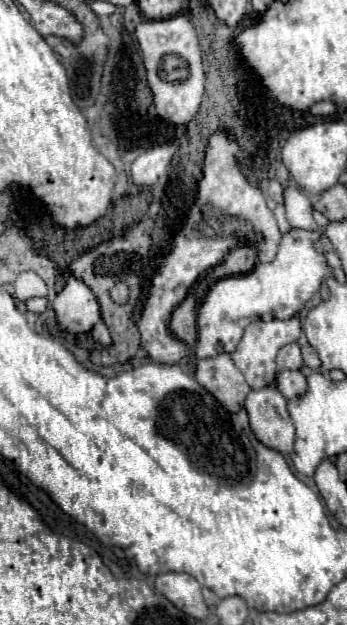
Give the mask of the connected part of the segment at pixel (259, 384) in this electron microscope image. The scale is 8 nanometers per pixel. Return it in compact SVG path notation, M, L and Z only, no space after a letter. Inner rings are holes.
M292 316L288 320L256 320L256 322L250 322L248 324L248 330L244 330L244 336L242 340L238 342L236 350L232 352L232 360L234 364L242 370L242 374L246 376L246 382L250 388L258 390L258 388L264 388L268 386L272 380L274 380L274 374L276 374L276 354L282 346L286 344L292 344L292 342L298 342L300 340L300 334L302 334L302 324L300 324L300 318L298 316Z

